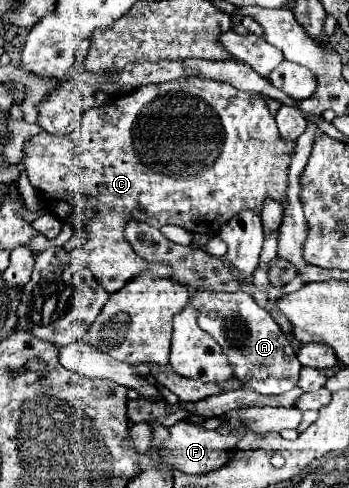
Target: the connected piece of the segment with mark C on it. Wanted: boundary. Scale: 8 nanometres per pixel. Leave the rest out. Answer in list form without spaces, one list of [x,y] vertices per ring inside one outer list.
[[[173,80],[173,82],[163,82],[163,84],[141,86],[141,88],[133,90],[131,94],[127,92],[127,94],[119,94],[115,98],[111,96],[103,106],[87,110],[83,114],[83,118],[81,118],[81,126],[75,132],[71,132],[71,134],[53,136],[53,134],[41,132],[41,134],[33,136],[25,144],[23,166],[25,166],[25,172],[27,172],[27,178],[29,178],[31,186],[41,194],[41,198],[47,204],[53,204],[53,206],[47,206],[49,212],[55,214],[61,222],[73,224],[73,228],[77,232],[85,232],[87,242],[79,248],[81,264],[95,274],[97,282],[109,294],[113,294],[113,292],[121,290],[127,282],[131,282],[133,278],[137,278],[137,276],[141,276],[145,272],[151,272],[157,278],[173,278],[173,268],[169,264],[165,264],[165,262],[147,262],[147,260],[143,260],[141,256],[137,256],[131,250],[131,244],[123,236],[125,224],[129,220],[139,220],[139,222],[145,222],[149,226],[153,226],[153,228],[161,228],[165,224],[175,224],[175,226],[181,226],[181,228],[185,228],[185,230],[189,230],[193,234],[203,234],[203,236],[213,238],[213,236],[219,234],[219,228],[213,228],[213,224],[223,226],[223,224],[227,224],[231,218],[235,218],[243,210],[251,210],[255,214],[261,214],[263,202],[267,198],[277,200],[281,206],[285,204],[285,192],[287,192],[287,186],[289,186],[289,164],[291,164],[293,152],[295,152],[295,142],[293,140],[285,140],[279,134],[275,118],[271,116],[265,100],[259,94],[247,94],[247,92],[241,92],[241,90],[233,90],[231,84],[217,82],[217,80]]]

